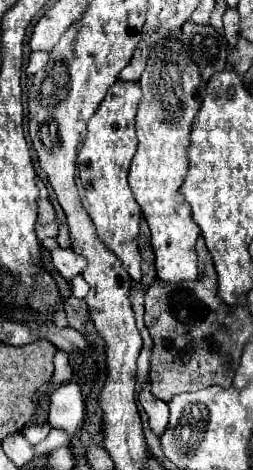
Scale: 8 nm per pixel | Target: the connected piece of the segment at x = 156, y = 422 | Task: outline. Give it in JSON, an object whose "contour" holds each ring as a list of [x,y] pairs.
{"contour":[[[146,381],[144,387],[140,389],[138,393],[138,401],[142,403],[148,419],[150,419],[150,427],[156,435],[162,435],[166,425],[168,425],[168,405],[160,399],[156,399],[152,393],[150,393],[150,383]]]}

